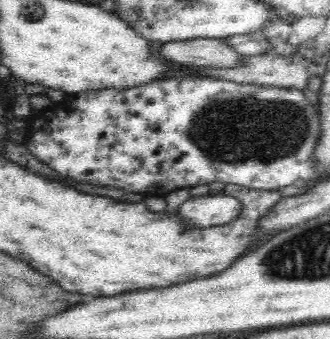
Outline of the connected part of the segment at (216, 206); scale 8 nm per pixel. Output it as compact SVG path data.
M212 193L207 196L188 198L184 201L175 213L181 215L181 220L187 226L197 226L201 229L207 229L208 226L225 225L239 215L241 203L237 198L221 193Z

